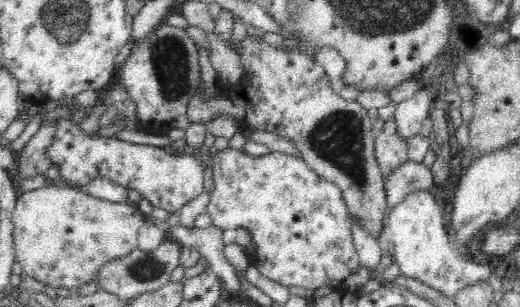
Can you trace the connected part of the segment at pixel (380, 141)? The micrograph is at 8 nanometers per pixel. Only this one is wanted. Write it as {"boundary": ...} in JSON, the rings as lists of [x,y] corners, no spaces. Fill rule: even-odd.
{"boundary":[[[393,118],[385,121],[382,134],[375,139],[375,155],[384,179],[394,173],[400,165],[409,162],[407,141],[397,131],[397,124]]]}

